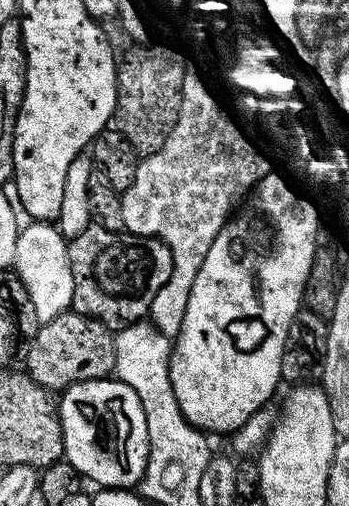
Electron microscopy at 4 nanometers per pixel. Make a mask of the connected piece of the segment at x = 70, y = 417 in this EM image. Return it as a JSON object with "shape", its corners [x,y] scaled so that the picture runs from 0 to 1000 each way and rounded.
{"shape":[[[338,749],[229,753],[223,761],[201,761],[172,779],[172,785],[169,814],[186,885],[183,909],[198,911],[203,923],[215,923],[215,931],[229,935],[235,945],[258,943],[278,962],[378,968],[401,960],[410,939],[421,931],[427,875],[410,796],[378,765]]]}

